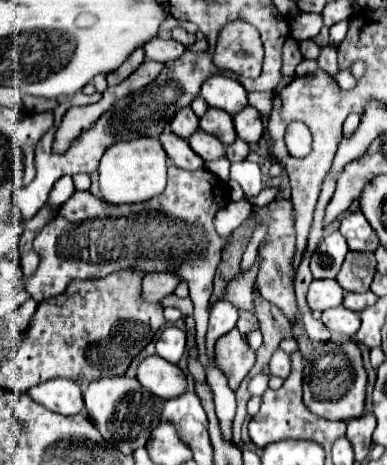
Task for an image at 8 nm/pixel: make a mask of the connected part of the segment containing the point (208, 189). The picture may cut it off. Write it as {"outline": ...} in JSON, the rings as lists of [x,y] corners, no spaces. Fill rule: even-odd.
{"outline":[[[170,166],[166,190],[142,204],[112,206],[94,198],[90,192],[74,192],[74,196],[62,204],[58,220],[48,222],[34,238],[34,250],[40,256],[40,264],[32,276],[22,278],[22,286],[32,300],[40,302],[64,292],[70,280],[104,278],[118,272],[120,260],[112,260],[112,254],[108,252],[110,248],[104,246],[136,248],[136,256],[126,254],[122,260],[136,264],[136,268],[142,272],[172,270],[188,282],[190,298],[194,302],[192,316],[196,320],[196,336],[202,336],[208,328],[208,298],[212,292],[212,278],[216,264],[220,262],[220,250],[226,244],[226,240],[216,234],[212,220],[224,204],[222,180],[218,180],[206,168],[182,170]],[[166,256],[172,258],[174,264],[166,262]]]}

